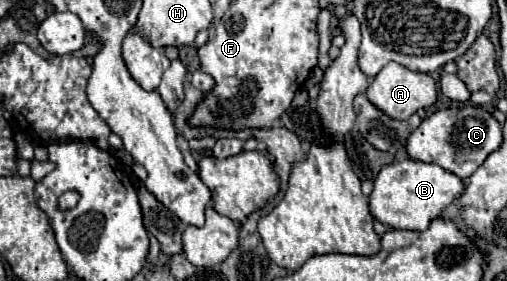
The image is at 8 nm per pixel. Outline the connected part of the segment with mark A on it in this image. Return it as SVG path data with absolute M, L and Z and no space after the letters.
M389 62L369 84L367 90L367 98L381 108L383 112L387 112L389 116L397 118L397 120L407 120L409 116L413 116L419 108L431 108L437 100L437 82L431 74L423 74L423 72L413 72L409 68L405 68L403 64L397 62Z

